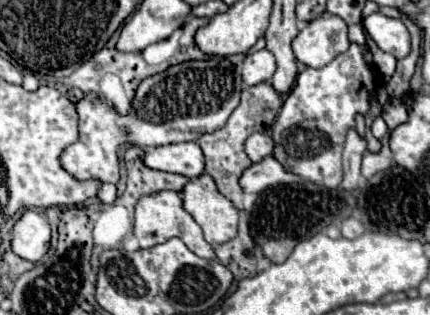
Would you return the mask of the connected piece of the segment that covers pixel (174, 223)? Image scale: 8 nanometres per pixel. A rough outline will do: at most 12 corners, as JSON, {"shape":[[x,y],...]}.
{"shape":[[178,192],[136,204],[134,236],[150,248],[178,236],[196,256],[214,258]]}

